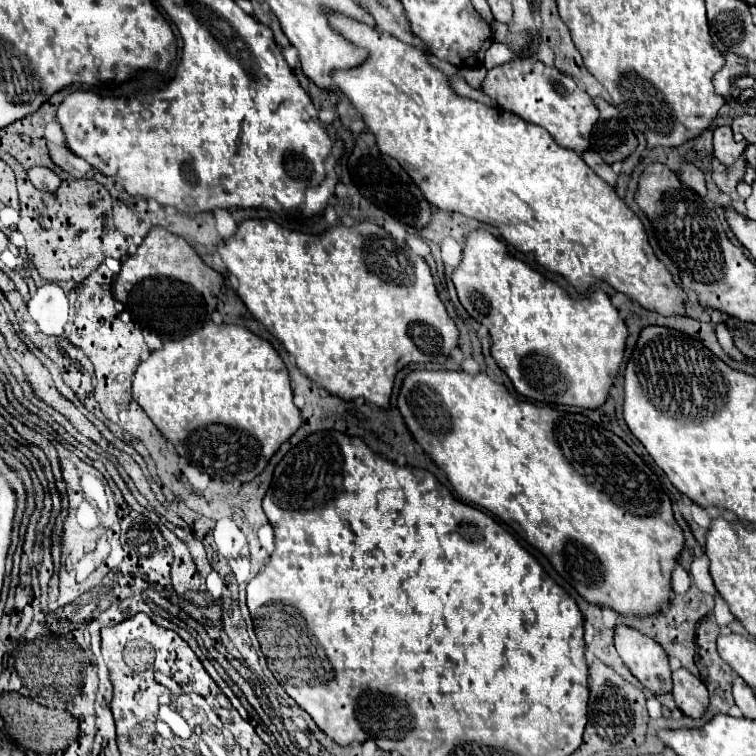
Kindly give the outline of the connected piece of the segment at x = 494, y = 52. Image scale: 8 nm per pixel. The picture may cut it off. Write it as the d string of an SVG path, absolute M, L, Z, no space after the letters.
M494 41L494 43L492 43L492 47L486 51L484 65L486 65L486 69L492 69L492 67L498 67L498 65L502 65L502 63L506 63L506 61L514 59L514 57L516 57L516 55L514 55L506 45L502 45L502 43Z

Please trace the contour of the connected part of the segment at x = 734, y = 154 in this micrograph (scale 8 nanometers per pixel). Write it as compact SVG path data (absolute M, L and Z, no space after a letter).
M718 127L714 131L714 157L722 161L726 167L730 167L744 149L746 149L746 141L736 143L730 127Z

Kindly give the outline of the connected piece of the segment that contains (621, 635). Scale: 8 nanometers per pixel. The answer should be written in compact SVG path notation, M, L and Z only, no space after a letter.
M626 625L614 629L616 651L630 673L654 695L672 693L672 671L666 651L654 639L634 631Z

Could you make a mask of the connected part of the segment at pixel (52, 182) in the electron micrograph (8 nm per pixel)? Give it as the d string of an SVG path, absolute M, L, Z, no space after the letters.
M32 167L32 169L28 169L28 179L32 181L32 185L34 187L38 187L38 189L42 189L42 191L56 191L58 189L58 185L60 185L60 177L54 173L54 171L50 171L48 167Z

